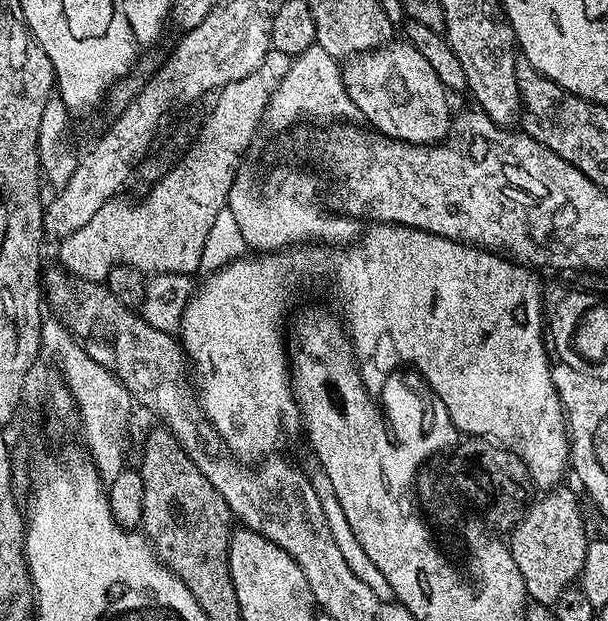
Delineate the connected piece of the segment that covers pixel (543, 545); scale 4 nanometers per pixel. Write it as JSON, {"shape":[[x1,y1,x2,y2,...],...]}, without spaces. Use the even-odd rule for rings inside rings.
{"shape":[[562,485,542,494,542,499,534,498,516,520,513,536,507,539,515,565,519,565,519,573,523,573,525,594,534,603,556,603,566,589,580,580,583,563,587,561,591,535,585,532,585,519,581,516,576,493,567,487]]}

